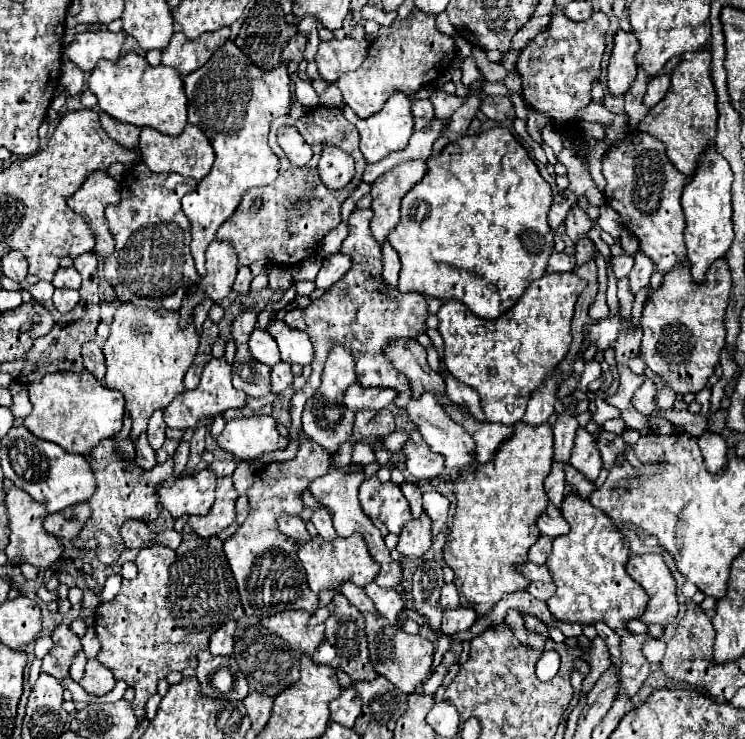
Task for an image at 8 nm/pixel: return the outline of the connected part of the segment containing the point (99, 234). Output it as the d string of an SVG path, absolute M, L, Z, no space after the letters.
M106 170L92 172L82 182L82 186L68 198L68 206L90 224L96 238L94 252L100 256L112 254L114 248L114 240L108 232L108 222L104 218L104 208L116 202L120 202L118 182L110 178Z

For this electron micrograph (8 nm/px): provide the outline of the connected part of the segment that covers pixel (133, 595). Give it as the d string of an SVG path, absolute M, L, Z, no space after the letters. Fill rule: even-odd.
M184 528L182 536L184 538L178 550L170 550L166 546L142 548L136 558L138 576L134 580L122 580L118 596L110 602L98 604L96 608L94 630L102 644L96 660L110 668L116 680L124 680L126 684L134 686L136 696L132 700L132 708L138 720L144 720L144 704L152 694L156 694L156 682L160 678L166 678L170 672L176 670L196 668L196 652L208 648L210 634L218 630L224 622L244 616L232 570L222 552L222 540L218 540L216 536L204 540L196 536L190 528Z

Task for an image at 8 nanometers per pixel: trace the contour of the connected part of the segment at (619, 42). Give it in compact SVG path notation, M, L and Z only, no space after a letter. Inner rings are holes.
M618 30L614 38L614 50L608 64L608 92L612 96L624 96L636 80L636 52L638 42L632 32Z

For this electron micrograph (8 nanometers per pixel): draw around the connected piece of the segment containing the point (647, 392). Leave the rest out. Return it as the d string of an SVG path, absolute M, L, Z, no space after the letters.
M644 380L644 384L636 390L632 402L636 406L636 410L640 414L650 414L652 410L656 410L654 406L654 394L656 394L656 386L652 380Z

